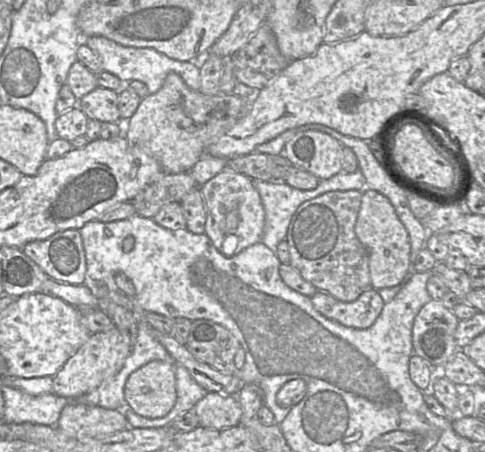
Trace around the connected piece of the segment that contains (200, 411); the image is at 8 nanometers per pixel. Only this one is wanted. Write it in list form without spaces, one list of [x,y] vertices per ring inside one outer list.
[[[208,392],[194,407],[199,425],[210,429],[226,429],[240,424],[242,408],[235,395]]]

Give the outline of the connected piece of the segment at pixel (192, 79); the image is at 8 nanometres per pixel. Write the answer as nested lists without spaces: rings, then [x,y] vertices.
[[[102,36],[83,37],[83,42],[99,56],[102,69],[117,76],[123,84],[138,80],[146,84],[150,94],[154,94],[162,87],[167,75],[175,72],[190,89],[194,91],[200,89],[200,68],[196,65],[196,59],[193,61],[179,61],[153,48],[123,46]]]

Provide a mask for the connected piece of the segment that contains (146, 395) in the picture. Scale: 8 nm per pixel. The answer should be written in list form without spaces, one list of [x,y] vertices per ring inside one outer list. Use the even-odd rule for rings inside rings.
[[[151,361],[127,379],[124,388],[127,408],[150,419],[166,416],[176,402],[175,365]]]

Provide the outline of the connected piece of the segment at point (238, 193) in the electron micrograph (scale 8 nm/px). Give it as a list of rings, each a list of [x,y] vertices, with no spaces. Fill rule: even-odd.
[[[223,170],[202,186],[197,187],[200,187],[206,210],[204,233],[220,253],[226,257],[232,257],[262,240],[265,211],[251,178],[231,170]],[[231,211],[238,211],[239,224],[234,234],[224,234],[225,219]]]

